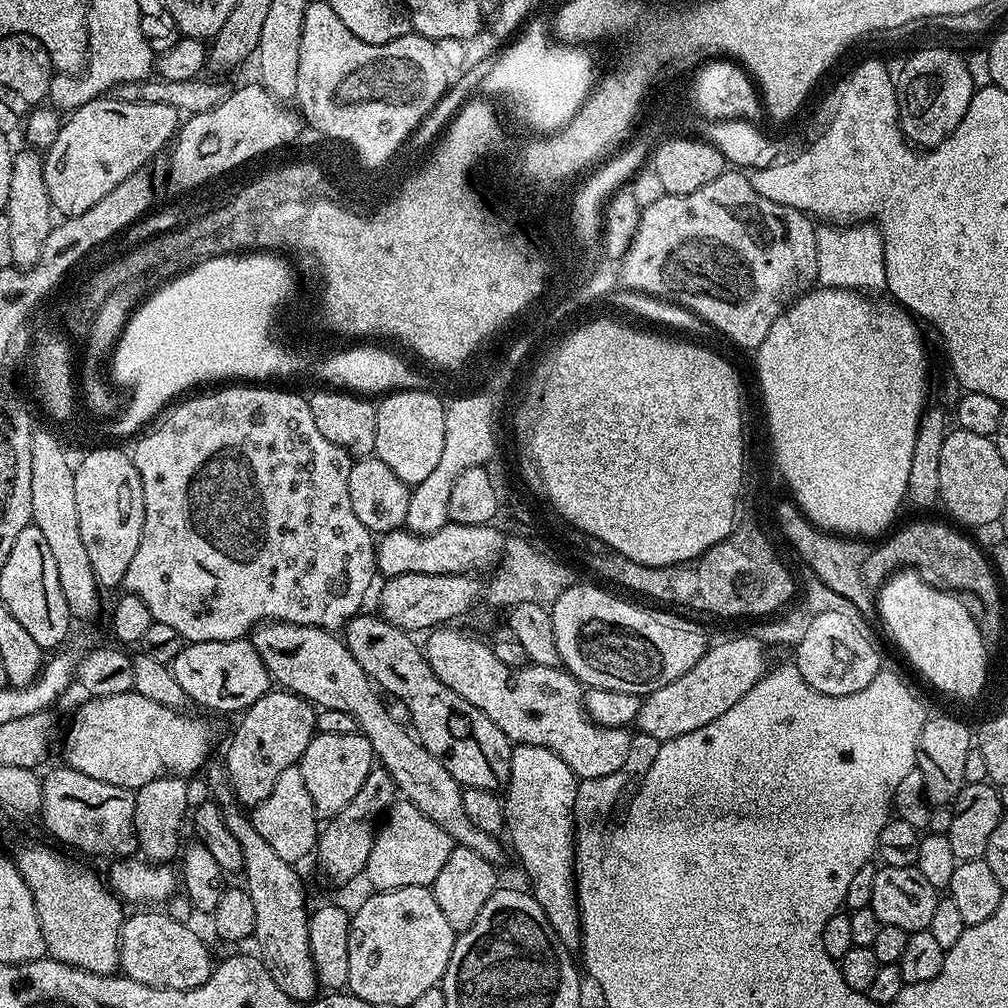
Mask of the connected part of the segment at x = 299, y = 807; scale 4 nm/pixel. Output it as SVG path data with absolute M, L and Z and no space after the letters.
M293 766L282 770L278 782L274 782L274 790L270 790L270 798L251 809L252 825L258 830L261 838L268 843L278 858L295 865L304 855L311 853L316 847L318 835L318 817L314 810L314 802L310 798L310 790L306 790L306 782L302 782L302 770Z

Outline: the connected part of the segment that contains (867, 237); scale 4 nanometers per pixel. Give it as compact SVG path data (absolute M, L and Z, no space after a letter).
M871 222L847 226L820 226L816 229L818 246L817 281L825 288L854 288L865 294L876 294L886 282L884 239Z

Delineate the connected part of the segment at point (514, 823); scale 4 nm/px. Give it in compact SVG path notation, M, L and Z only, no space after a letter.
M517 744L512 749L510 762L510 778L503 793L504 827L506 836L512 839L512 848L528 875L532 897L542 906L550 926L554 926L554 934L564 943L569 952L581 951L580 938L580 902L576 897L576 785L578 777L550 750L542 746Z

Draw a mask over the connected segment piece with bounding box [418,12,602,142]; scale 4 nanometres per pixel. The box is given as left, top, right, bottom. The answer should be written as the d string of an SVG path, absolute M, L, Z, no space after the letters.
M538 13L525 21L524 27L517 33L516 39L507 43L506 47L482 73L467 69L445 92L442 99L436 103L437 110L426 126L418 134L418 142L428 142L434 134L442 134L453 120L461 106L467 103L472 90L479 88L481 95L488 98L504 98L512 108L515 120L537 135L552 135L569 124L570 118L585 104L586 98L592 93L602 76L592 50L585 45L567 44L558 40L554 35L554 26L551 19Z

